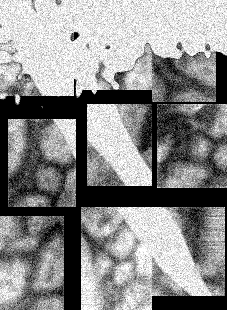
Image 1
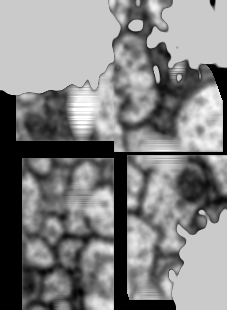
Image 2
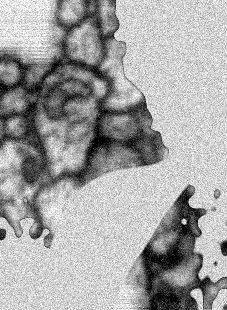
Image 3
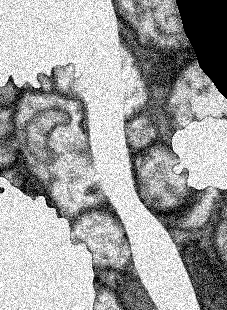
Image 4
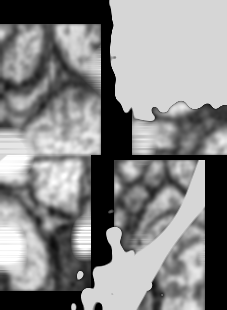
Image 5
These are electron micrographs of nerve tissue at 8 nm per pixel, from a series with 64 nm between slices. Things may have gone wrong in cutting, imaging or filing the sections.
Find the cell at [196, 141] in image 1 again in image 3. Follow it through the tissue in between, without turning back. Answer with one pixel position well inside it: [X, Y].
[16, 127]

